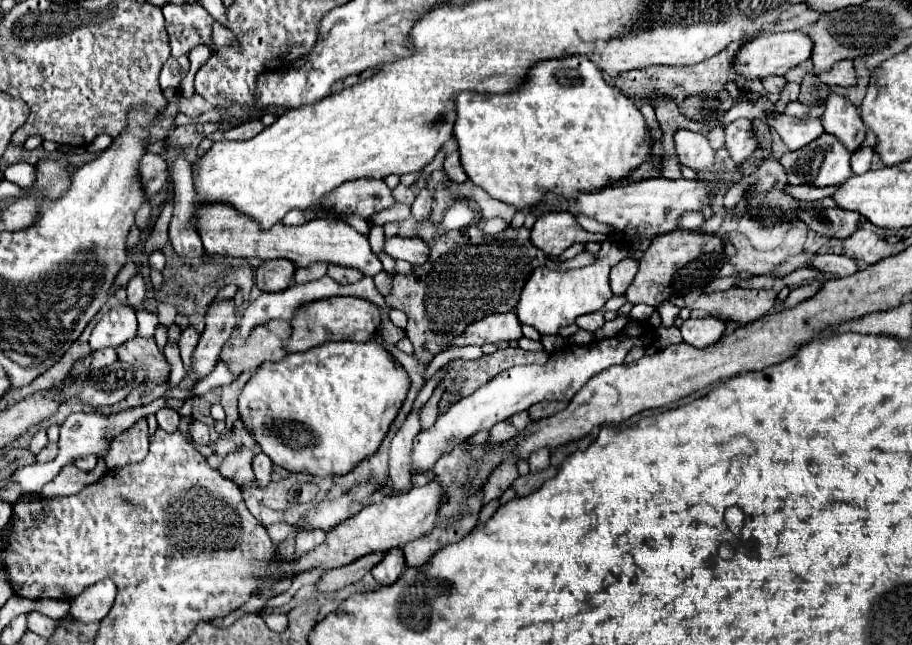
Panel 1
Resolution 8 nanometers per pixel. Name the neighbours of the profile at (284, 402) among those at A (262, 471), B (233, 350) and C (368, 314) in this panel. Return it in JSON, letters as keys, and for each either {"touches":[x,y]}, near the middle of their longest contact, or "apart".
{"A":{"touches":[267,456]},"B":{"touches":[269,361]},"C":{"touches":[329,341]}}

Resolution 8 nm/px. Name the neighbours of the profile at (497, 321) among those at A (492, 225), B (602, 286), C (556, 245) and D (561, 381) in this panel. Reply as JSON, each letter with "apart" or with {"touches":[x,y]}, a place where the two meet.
{"A":"apart","B":{"touches":[517,317]},"C":"apart","D":"apart"}

